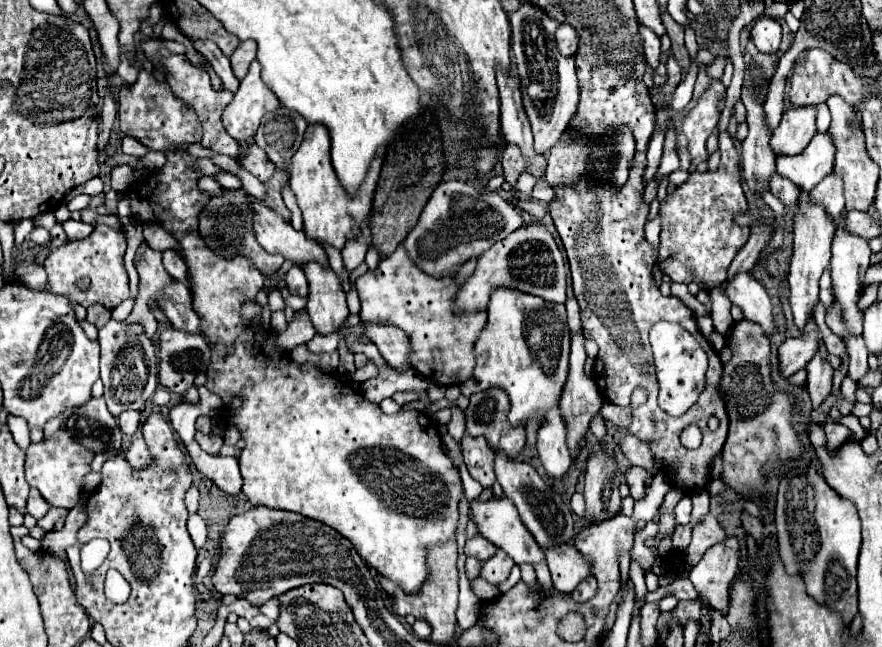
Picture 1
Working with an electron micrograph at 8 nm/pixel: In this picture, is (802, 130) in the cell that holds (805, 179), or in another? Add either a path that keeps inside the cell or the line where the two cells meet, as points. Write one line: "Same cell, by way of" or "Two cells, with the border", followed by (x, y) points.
Two cells, with the border (776, 155), (794, 156), (795, 154), (800, 154), (809, 145), (809, 142), (811, 142), (812, 137), (815, 136), (815, 134), (818, 131)

